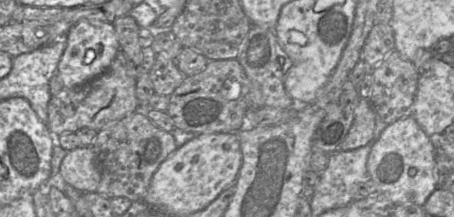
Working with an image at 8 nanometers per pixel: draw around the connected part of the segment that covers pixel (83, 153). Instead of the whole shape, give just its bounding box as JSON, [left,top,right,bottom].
[61,147,101,193]

